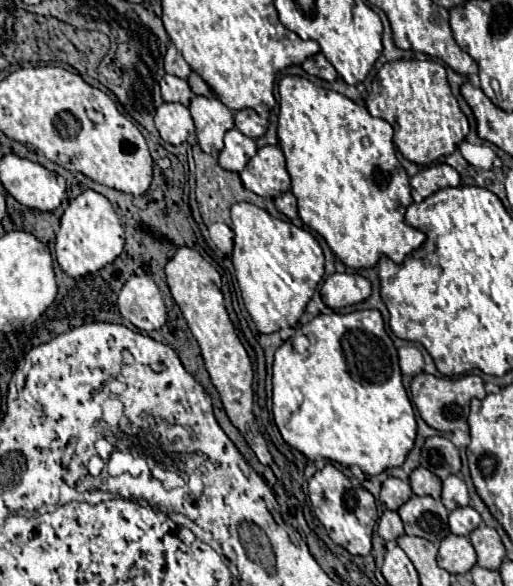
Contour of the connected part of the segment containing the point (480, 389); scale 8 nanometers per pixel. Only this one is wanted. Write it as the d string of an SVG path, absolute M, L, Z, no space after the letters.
M423 371L411 379L411 397L413 397L413 403L415 403L421 419L429 427L443 431L443 433L451 433L455 429L461 429L467 433L469 431L469 425L467 425L469 401L473 397L483 399L485 395L487 393L485 393L483 381L477 375L463 375L463 377L447 379L447 377L435 377L435 375L429 375Z

